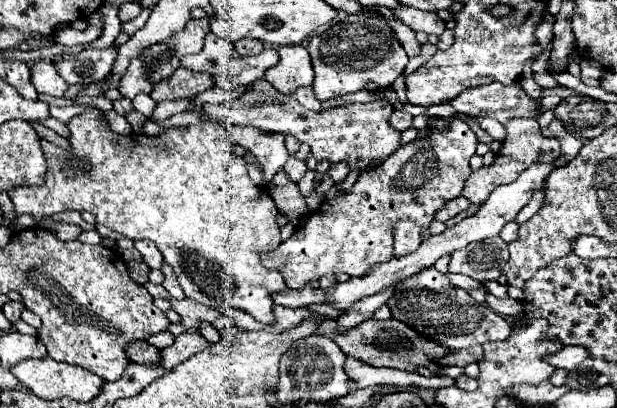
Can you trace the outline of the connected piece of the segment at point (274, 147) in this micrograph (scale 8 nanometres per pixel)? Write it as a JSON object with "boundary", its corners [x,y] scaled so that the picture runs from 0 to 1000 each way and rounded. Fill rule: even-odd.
{"boundary":[[[376,311],[373,331],[382,355],[392,355],[418,390],[428,414],[428,449],[438,449],[470,385],[457,326],[434,326],[415,311]]]}

